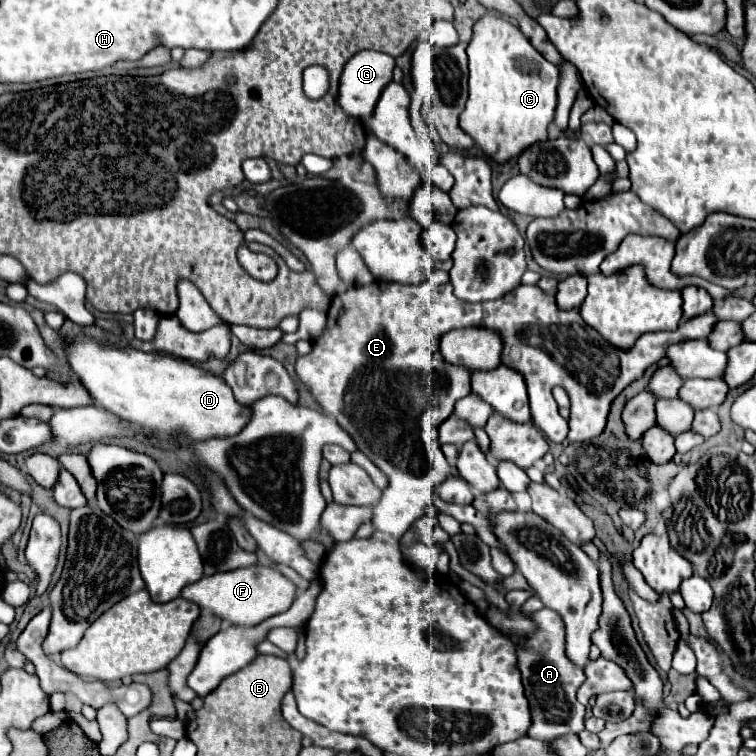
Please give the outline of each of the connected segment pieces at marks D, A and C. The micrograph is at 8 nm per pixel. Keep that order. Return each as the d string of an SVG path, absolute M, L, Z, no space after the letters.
M84 333L66 343L64 355L96 407L134 421L144 429L168 435L188 433L188 437L202 441L240 433L250 419L250 409L236 403L232 389L220 377L190 361L146 353L128 345L106 345Z
M540 609L530 613L536 623L536 631L524 635L524 643L518 645L518 665L522 671L522 683L532 711L530 737L552 741L566 733L580 733L584 729L584 705L578 703L576 692L586 679L583 669L572 665L564 653L565 624L552 609Z
M488 11L480 21L474 23L466 53L470 69L470 95L466 109L460 115L460 127L476 141L482 153L498 163L506 163L508 159L516 159L528 145L546 139L548 125L552 123L556 111L558 69L550 65L540 53L536 53L536 49L518 27L506 19L500 19L496 11Z

